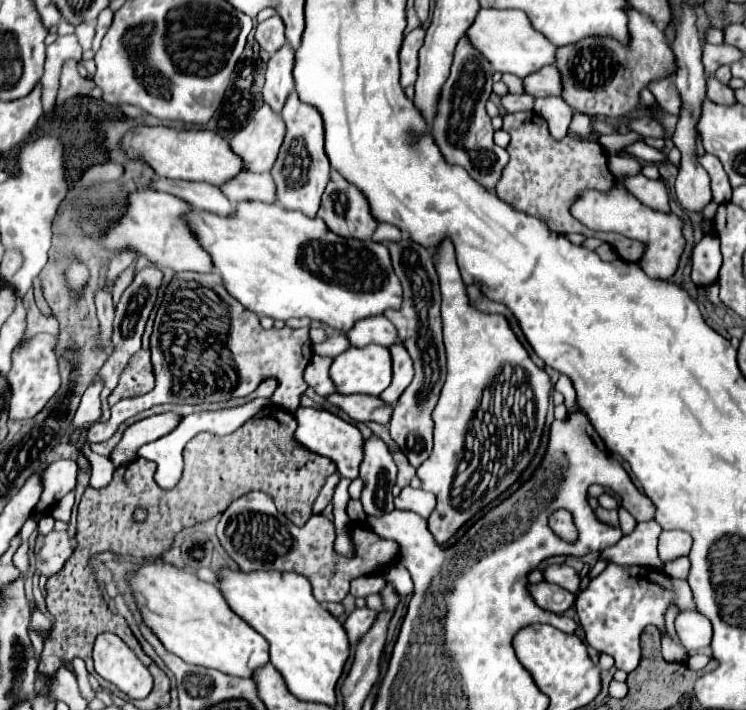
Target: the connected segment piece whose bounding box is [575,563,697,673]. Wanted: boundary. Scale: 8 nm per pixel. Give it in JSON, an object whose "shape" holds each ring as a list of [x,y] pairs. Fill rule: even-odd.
{"shape":[[[607,565],[603,573],[599,573],[591,583],[579,591],[579,599],[575,601],[579,607],[581,627],[585,629],[587,643],[595,647],[599,653],[607,653],[615,659],[615,667],[631,673],[637,669],[641,660],[639,635],[647,625],[655,625],[663,635],[665,631],[665,613],[671,605],[681,609],[697,609],[693,601],[693,593],[685,579],[669,577],[657,569],[641,569],[627,565]]]}

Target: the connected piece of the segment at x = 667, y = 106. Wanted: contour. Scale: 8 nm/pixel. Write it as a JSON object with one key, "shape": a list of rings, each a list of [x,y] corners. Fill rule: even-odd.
{"shape":[[[673,79],[655,81],[655,83],[649,85],[649,89],[651,89],[651,93],[655,95],[655,99],[659,101],[659,105],[661,105],[667,113],[679,115],[681,99],[679,99],[679,93],[677,93],[675,87],[673,87]]]}

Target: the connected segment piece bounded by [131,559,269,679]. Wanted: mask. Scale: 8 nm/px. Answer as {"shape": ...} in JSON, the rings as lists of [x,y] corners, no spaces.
{"shape":[[[153,559],[143,561],[143,567],[131,577],[131,587],[145,623],[161,639],[165,649],[183,661],[245,679],[253,677],[261,665],[269,663],[269,643],[229,609],[217,585],[165,565],[161,559]]]}

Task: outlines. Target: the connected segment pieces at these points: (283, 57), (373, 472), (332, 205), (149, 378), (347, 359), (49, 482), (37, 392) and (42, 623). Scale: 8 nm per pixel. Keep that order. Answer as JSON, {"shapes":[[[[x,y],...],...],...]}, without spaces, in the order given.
{"shapes":[[[[283,45],[277,53],[271,55],[267,63],[267,81],[263,87],[263,99],[273,107],[273,111],[281,111],[287,95],[293,91],[293,49]]],[[[375,433],[365,439],[359,477],[365,481],[361,503],[367,515],[383,515],[395,509],[391,489],[395,487],[397,471],[399,469],[385,441],[381,441],[381,437]]],[[[335,169],[331,171],[317,217],[321,217],[333,233],[355,239],[371,237],[379,225],[371,215],[367,197],[355,185],[349,185]]],[[[141,349],[137,355],[133,355],[129,365],[121,373],[119,385],[109,395],[108,403],[112,407],[123,397],[143,395],[151,391],[153,385],[155,385],[155,377],[153,377],[153,367],[151,367],[151,351]]],[[[381,345],[349,347],[333,359],[329,373],[343,395],[381,395],[391,383],[391,353]]],[[[59,459],[47,465],[41,475],[41,497],[35,505],[37,513],[47,513],[55,503],[59,503],[73,487],[77,479],[77,463],[71,459]]],[[[34,335],[12,352],[12,366],[7,374],[9,381],[9,419],[31,419],[37,415],[45,403],[57,393],[61,379],[57,371],[57,357],[53,353],[55,335]]],[[[35,609],[35,611],[33,611],[33,619],[31,619],[33,639],[39,639],[39,635],[35,635],[35,631],[37,631],[37,629],[45,629],[45,631],[49,631],[49,627],[51,627],[51,623],[43,617],[43,613],[41,613],[39,609]]]]}

